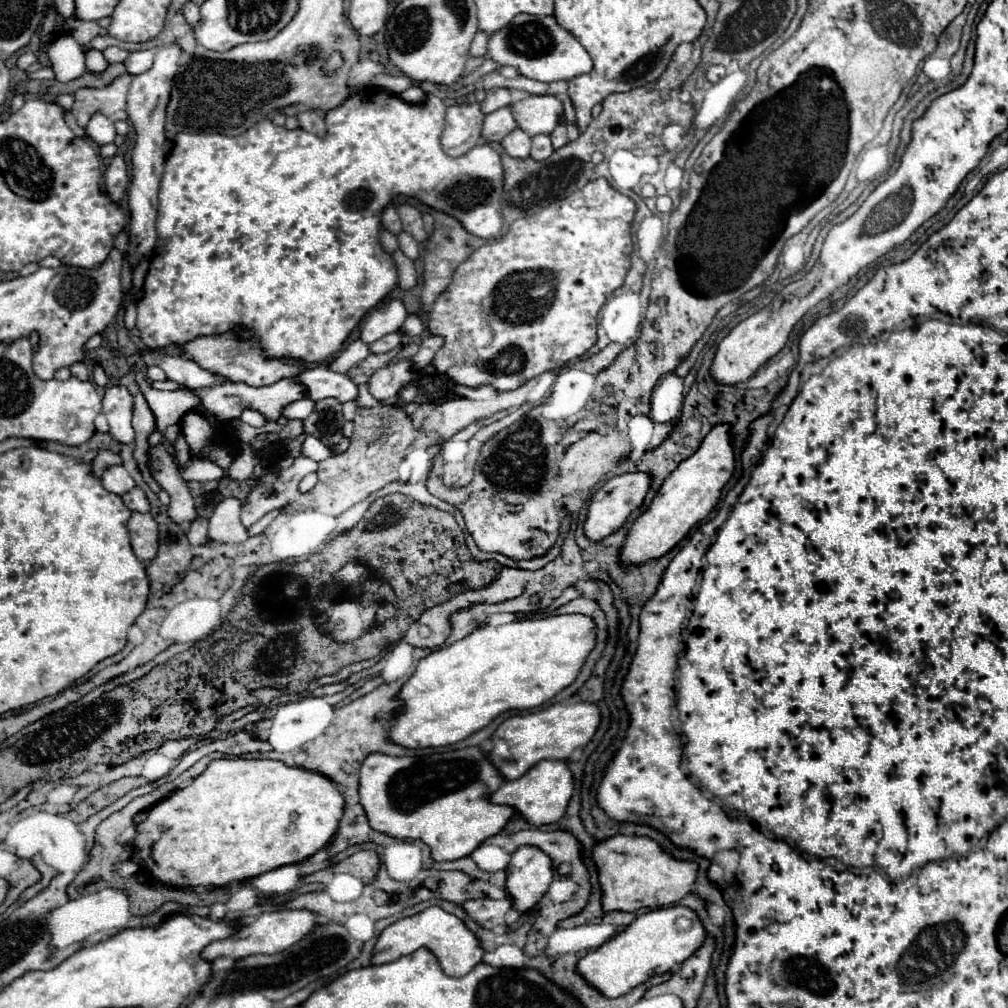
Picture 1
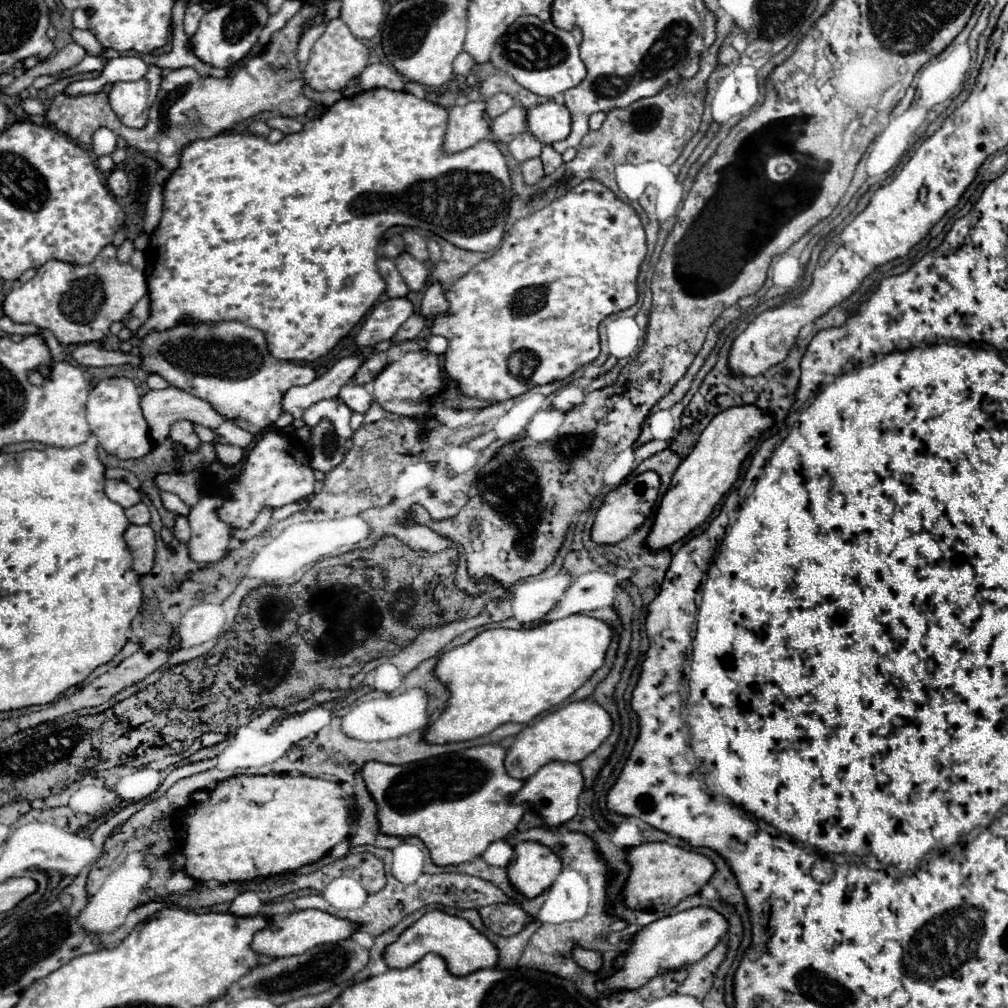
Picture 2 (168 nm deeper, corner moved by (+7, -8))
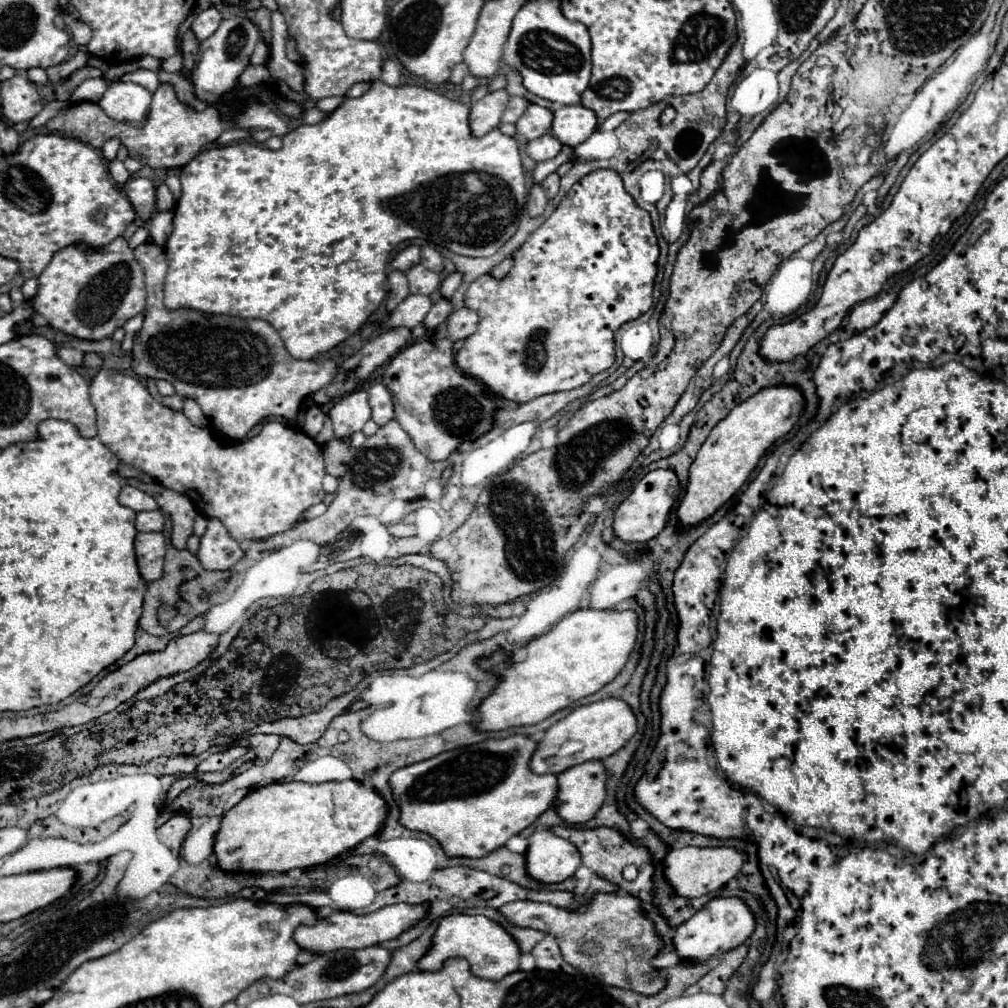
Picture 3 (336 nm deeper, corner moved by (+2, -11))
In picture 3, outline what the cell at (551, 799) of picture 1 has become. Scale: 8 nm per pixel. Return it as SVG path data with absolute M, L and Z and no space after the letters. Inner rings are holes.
M586 761L558 775L558 815L566 823L586 823L606 799L606 769L602 761Z

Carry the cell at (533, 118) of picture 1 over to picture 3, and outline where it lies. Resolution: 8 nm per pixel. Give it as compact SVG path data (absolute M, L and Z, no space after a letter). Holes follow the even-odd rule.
M582 105L558 107L554 115L556 119L552 125L552 135L556 135L556 139L568 147L578 147L598 129L596 113Z

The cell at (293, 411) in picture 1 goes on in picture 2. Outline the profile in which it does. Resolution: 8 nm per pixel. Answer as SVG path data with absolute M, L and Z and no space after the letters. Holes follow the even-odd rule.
M331 398L331 400L321 400L319 404L313 404L311 408L307 408L307 412L303 412L303 422L307 426L315 426L319 420L331 420L339 438L349 440L353 436L353 430L349 428L351 414L353 412L343 402L339 402L337 398Z

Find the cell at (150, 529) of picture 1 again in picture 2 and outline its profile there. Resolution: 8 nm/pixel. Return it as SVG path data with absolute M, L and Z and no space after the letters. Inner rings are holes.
M131 524L123 536L133 554L133 570L139 576L147 574L153 568L153 554L155 554L155 534L151 526Z

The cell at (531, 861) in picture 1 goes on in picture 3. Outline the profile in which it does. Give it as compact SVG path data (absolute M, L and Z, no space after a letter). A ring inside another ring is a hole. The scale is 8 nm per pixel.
M538 829L528 839L528 875L542 883L560 883L580 867L580 851L550 829Z

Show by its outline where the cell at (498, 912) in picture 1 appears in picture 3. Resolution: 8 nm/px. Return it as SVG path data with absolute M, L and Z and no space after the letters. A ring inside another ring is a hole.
M626 891L596 893L586 905L586 911L570 911L538 901L506 903L500 911L518 927L532 927L554 935L566 963L586 975L592 973L592 977L606 985L630 989L646 997L656 995L666 987L666 979L654 965L650 965L650 959L662 951L664 939L656 933L654 923L642 911L640 899Z

